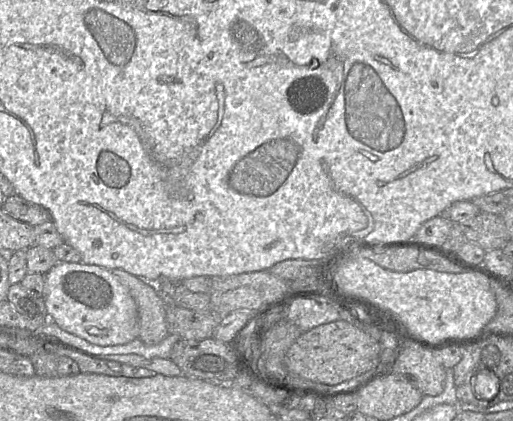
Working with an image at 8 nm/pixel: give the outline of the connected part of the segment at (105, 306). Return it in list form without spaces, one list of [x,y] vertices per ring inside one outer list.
[[[58,262],[45,274],[44,303],[52,320],[64,331],[99,346],[127,344],[138,338],[134,299],[112,272],[98,265]]]

